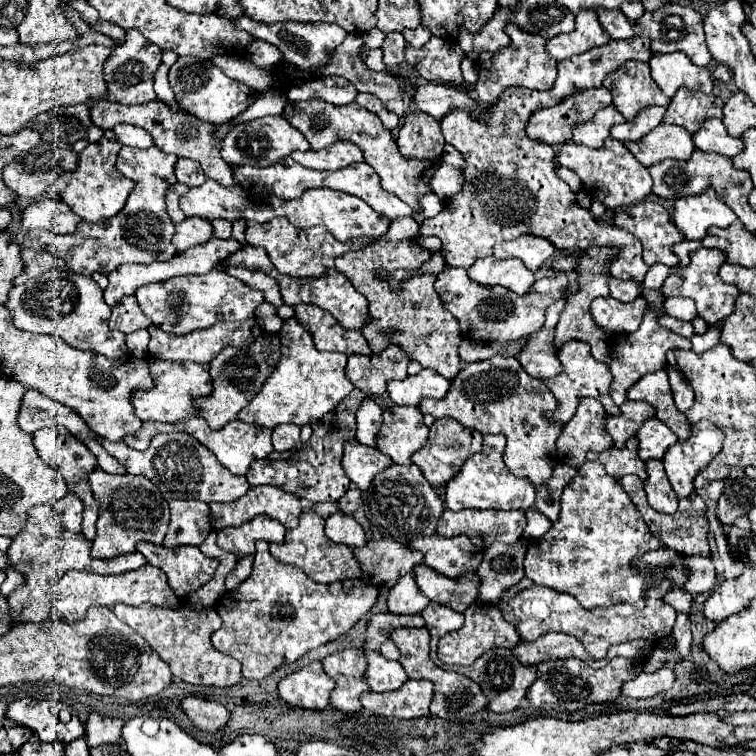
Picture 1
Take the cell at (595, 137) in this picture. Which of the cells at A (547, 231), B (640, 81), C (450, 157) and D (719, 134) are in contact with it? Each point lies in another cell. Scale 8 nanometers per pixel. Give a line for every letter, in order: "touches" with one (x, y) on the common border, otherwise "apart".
A: apart
B: touches (619, 111)
C: apart
D: apart

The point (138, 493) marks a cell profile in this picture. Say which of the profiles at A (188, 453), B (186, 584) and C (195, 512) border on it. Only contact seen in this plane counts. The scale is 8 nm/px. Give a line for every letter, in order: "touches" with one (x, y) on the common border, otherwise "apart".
A: touches (151, 482)
B: touches (149, 542)
C: touches (168, 522)

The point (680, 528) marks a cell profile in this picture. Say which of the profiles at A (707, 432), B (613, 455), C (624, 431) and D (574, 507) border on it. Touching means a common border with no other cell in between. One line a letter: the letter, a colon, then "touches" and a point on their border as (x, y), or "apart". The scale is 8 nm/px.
A: touches (686, 496)
B: touches (633, 474)
C: apart
D: touches (639, 513)

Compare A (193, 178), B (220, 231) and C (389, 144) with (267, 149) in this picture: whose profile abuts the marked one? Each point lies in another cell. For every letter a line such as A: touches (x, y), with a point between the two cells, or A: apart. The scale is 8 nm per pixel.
A: apart
B: apart
C: touches (297, 130)

